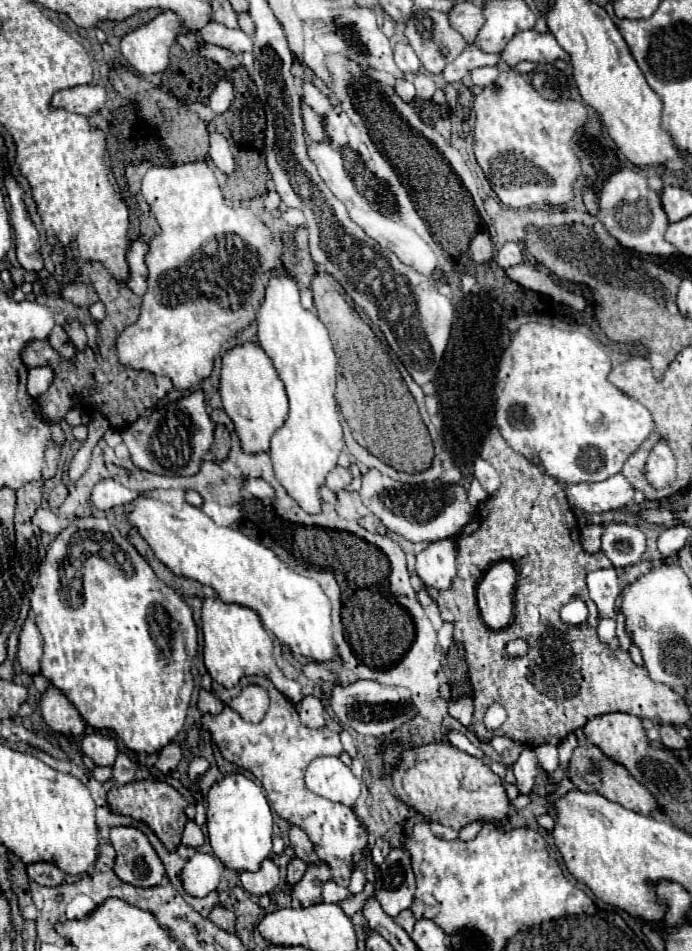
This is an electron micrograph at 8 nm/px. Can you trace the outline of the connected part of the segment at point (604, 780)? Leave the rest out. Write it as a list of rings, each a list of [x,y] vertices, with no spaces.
[[[583,744],[583,746],[577,746],[573,750],[573,756],[571,756],[571,762],[569,762],[569,778],[573,780],[573,784],[581,790],[581,792],[595,792],[595,794],[601,794],[605,796],[607,800],[611,802],[617,802],[629,810],[635,810],[639,814],[645,814],[649,816],[651,812],[655,810],[661,810],[659,804],[653,800],[653,794],[643,786],[639,784],[629,772],[627,768],[623,768],[621,764],[609,760],[597,746],[593,744]]]

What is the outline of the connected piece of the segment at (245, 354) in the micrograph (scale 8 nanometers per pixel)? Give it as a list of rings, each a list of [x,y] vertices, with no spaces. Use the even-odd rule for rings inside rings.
[[[245,342],[223,354],[219,392],[245,452],[267,452],[273,432],[285,422],[287,394],[271,358],[259,344]]]

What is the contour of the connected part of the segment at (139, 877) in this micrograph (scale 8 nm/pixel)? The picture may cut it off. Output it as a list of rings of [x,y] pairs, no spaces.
[[[113,826],[111,828],[111,844],[117,852],[115,858],[115,874],[141,888],[149,888],[153,884],[161,884],[165,878],[163,862],[153,850],[147,836],[133,826]]]

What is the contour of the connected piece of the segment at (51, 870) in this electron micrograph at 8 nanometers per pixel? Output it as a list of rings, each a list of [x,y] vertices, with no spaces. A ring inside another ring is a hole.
[[[35,862],[27,866],[27,874],[33,882],[41,886],[59,886],[63,882],[65,872],[53,862]]]

